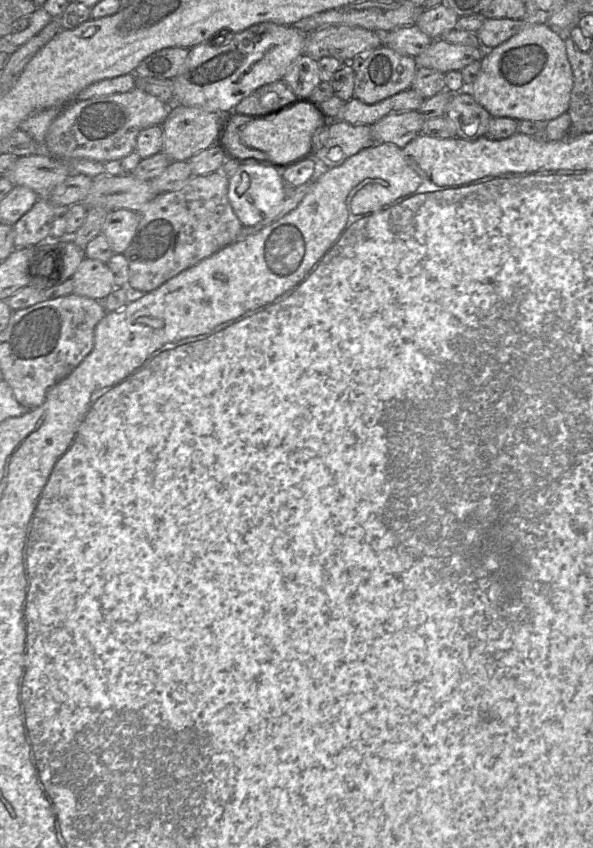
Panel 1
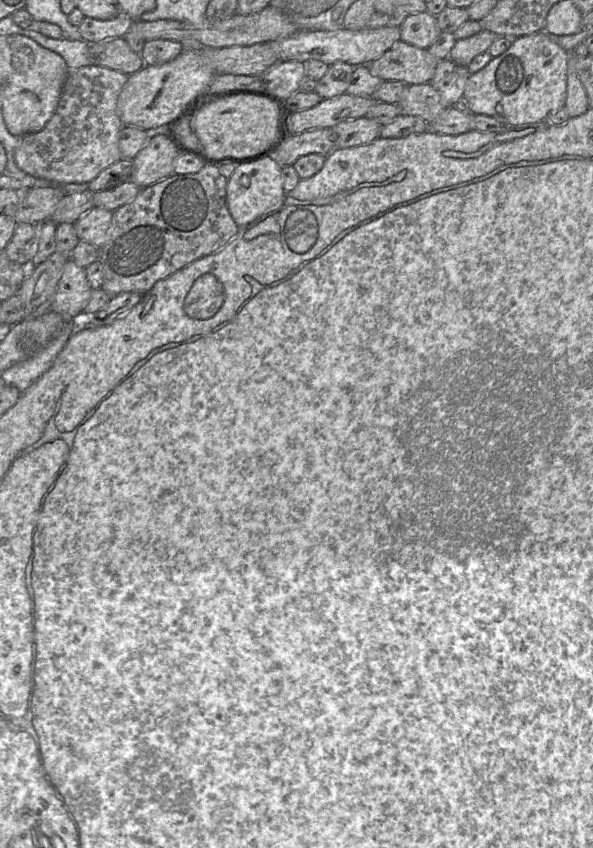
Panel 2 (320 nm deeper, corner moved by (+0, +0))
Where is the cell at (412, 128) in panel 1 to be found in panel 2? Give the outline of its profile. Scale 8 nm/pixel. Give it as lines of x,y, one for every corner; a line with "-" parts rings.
361,117
349,121
344,121
333,128
323,128
323,129
332,129
335,134
335,149
339,148
349,148
357,147
360,145
369,144
375,139
380,137
381,128
383,125
380,125
376,121
369,119
367,117

